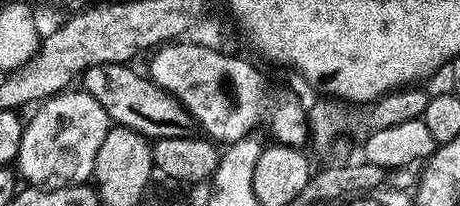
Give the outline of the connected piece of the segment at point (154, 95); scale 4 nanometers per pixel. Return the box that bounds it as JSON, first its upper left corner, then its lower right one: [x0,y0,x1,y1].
[82,61,197,139]

